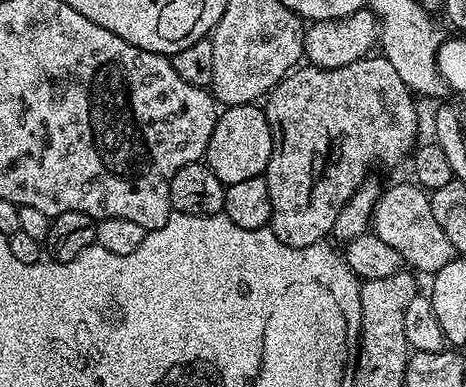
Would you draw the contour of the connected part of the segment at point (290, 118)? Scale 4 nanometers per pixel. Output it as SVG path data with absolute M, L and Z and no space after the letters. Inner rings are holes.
M383 57L374 58L362 58L352 64L342 65L341 68L322 68L313 65L297 66L277 87L273 87L266 96L263 108L272 134L272 152L270 153L268 168L264 170L263 177L266 181L266 189L270 189L270 209L272 210L270 230L276 234L278 241L282 241L286 245L291 247L313 247L316 243L327 240L334 221L342 213L352 194L369 178L368 170L371 167L378 166L379 163L384 167L392 167L395 163L402 162L403 159L405 162L417 146L416 130L420 127L420 115L416 112L417 100L402 81L402 77L398 77L398 69L394 69L394 65L390 65L388 59Z

